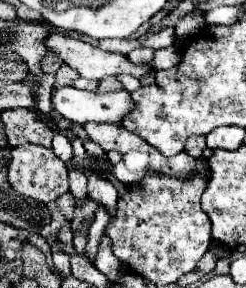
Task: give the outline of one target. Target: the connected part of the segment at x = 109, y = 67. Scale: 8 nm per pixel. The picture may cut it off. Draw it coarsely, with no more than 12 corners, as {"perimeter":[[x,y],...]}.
{"perimeter":[[50,33],[48,51],[80,77],[100,81],[128,73],[142,79],[150,65],[102,51],[76,37]]}

